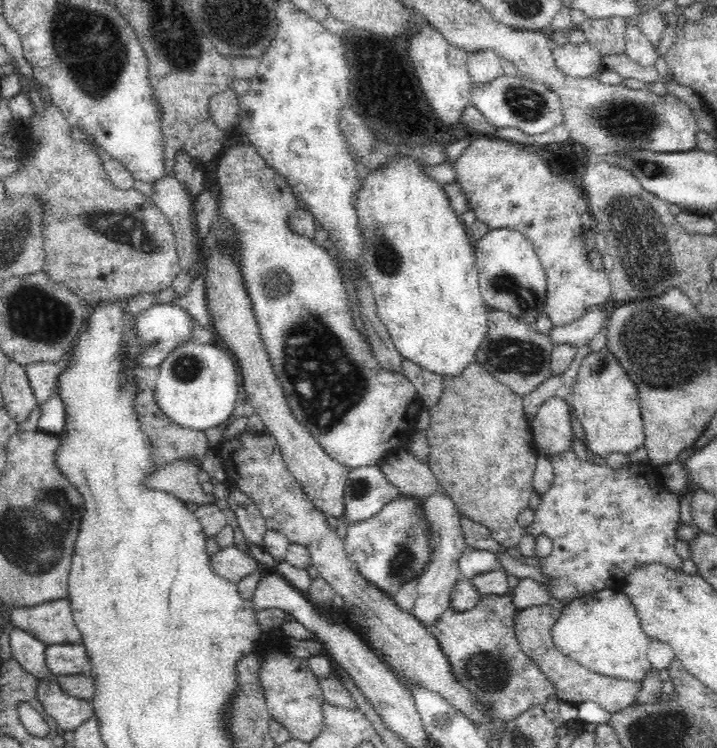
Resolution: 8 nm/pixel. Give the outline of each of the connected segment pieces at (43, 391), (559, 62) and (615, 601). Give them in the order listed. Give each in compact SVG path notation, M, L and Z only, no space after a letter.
M32 364L26 368L30 388L40 404L46 404L52 394L58 392L58 376L64 364Z
M568 44L564 48L556 48L554 52L554 60L556 60L556 66L560 68L560 72L568 78L580 78L580 80L586 80L586 78L596 78L602 74L602 60L604 56L596 50L594 44L580 44L580 46L574 46L574 44Z
M598 590L574 598L560 614L562 616L558 616L558 622L552 628L554 644L560 652L594 674L644 684L646 676L654 668L648 658L648 648L654 640L644 632L636 608L632 606L632 600L626 596L624 590Z

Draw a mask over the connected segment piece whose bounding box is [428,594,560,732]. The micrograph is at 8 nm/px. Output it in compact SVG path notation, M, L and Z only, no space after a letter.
M484 594L476 608L468 612L458 612L448 608L440 620L430 626L430 634L440 642L440 648L450 662L450 672L466 692L476 700L480 712L484 714L488 726L504 732L520 716L530 710L544 708L552 698L560 702L558 688L548 676L538 668L538 664L526 656L514 634L518 608L514 606L514 596Z

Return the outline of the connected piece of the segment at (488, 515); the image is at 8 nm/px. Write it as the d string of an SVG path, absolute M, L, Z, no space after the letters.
M474 362L462 372L462 376L444 376L444 394L440 402L428 410L430 412L430 428L424 430L432 444L432 456L428 466L440 480L442 488L454 500L456 510L474 522L488 526L494 540L512 548L522 540L522 528L518 524L518 514L530 508L530 498L534 490L534 470L538 462L538 446L534 442L532 424L526 420L522 398L514 394L510 388L494 380L482 364Z

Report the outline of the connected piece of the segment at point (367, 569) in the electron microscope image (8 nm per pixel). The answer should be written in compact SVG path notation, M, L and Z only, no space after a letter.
M398 496L390 500L374 518L348 526L348 536L344 540L346 554L350 562L360 568L360 576L372 584L378 592L386 596L396 596L396 592L406 582L418 582L432 562L432 524L426 514L426 506L420 498Z

